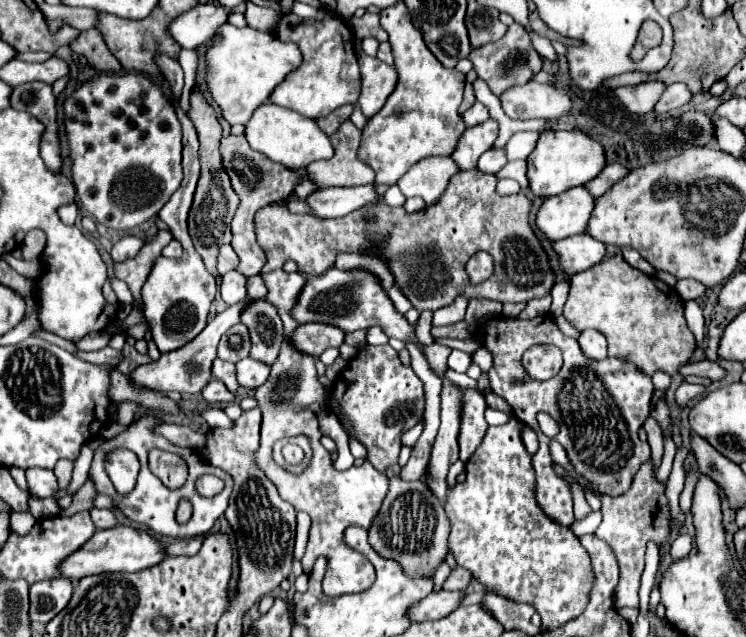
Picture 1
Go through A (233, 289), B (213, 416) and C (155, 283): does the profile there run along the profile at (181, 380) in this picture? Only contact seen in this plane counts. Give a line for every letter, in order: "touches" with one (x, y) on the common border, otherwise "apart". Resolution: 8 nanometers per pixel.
A: touches (238, 301)
B: apart
C: touches (187, 342)

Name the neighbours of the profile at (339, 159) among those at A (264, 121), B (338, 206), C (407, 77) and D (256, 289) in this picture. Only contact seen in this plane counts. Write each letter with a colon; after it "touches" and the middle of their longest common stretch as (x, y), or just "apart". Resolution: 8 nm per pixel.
A: touches (323, 158)
B: touches (344, 186)
C: touches (362, 161)
D: apart

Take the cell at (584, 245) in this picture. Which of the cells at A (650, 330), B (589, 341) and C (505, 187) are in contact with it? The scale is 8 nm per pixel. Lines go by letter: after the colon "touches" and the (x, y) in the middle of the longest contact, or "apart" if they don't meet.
A: touches (588, 269)
B: apart
C: apart

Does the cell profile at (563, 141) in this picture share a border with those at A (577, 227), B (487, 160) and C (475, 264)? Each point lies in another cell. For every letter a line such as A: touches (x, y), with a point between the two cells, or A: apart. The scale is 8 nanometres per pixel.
A: touches (564, 191)
B: apart
C: apart

